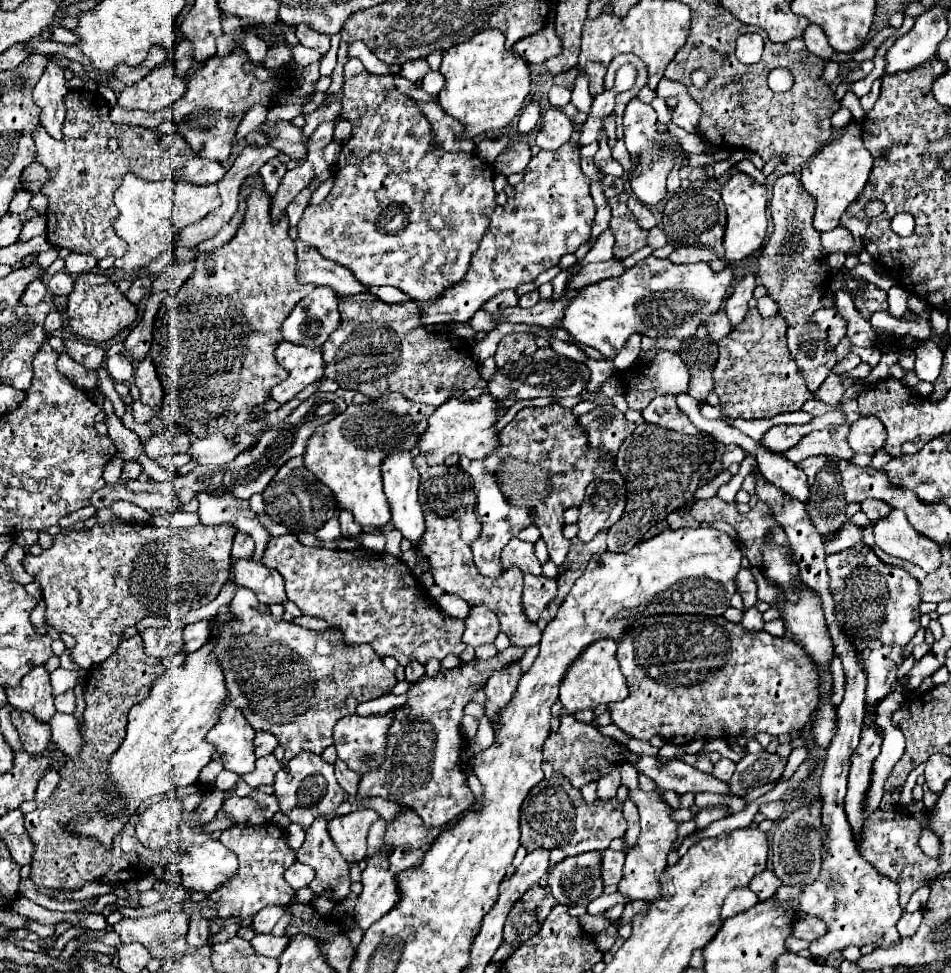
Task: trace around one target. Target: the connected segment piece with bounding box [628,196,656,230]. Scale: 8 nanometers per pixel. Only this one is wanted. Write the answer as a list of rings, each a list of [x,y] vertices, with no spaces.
[[[630,196],[628,208],[632,210],[632,214],[634,214],[634,218],[636,218],[636,222],[642,230],[650,230],[650,228],[656,226],[656,218],[652,216],[652,212],[636,196]]]

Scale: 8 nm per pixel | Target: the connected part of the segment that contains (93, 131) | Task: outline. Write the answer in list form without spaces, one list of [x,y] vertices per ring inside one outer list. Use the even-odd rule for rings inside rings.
[[[68,92],[64,96],[64,106],[66,106],[66,122],[62,128],[64,138],[58,142],[54,138],[50,138],[48,134],[44,134],[44,130],[40,130],[40,126],[34,130],[34,144],[36,144],[36,158],[40,158],[40,162],[48,164],[48,170],[52,176],[52,180],[48,182],[48,186],[44,186],[42,194],[48,196],[48,210],[46,210],[46,218],[48,218],[48,232],[46,238],[52,246],[56,248],[68,248],[70,252],[80,252],[80,254],[90,254],[98,260],[106,258],[106,256],[122,256],[126,252],[126,242],[116,236],[114,226],[112,226],[112,218],[116,218],[116,206],[114,206],[114,192],[120,186],[124,174],[134,172],[140,178],[146,180],[162,180],[162,178],[170,178],[170,180],[186,180],[192,184],[210,184],[210,182],[218,182],[224,176],[224,166],[220,162],[212,162],[212,160],[204,160],[200,156],[196,156],[196,152],[192,152],[192,148],[188,146],[188,142],[184,142],[184,138],[176,132],[176,134],[158,134],[154,130],[140,130],[140,128],[118,128],[110,122],[108,112],[110,106],[108,102],[98,94],[92,92]],[[116,138],[120,148],[116,152],[108,150],[108,140]]]

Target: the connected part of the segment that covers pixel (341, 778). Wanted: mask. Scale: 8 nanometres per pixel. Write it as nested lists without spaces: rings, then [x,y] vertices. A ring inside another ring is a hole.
[[[336,760],[334,768],[336,768],[336,780],[338,780],[338,784],[340,784],[348,794],[356,794],[356,792],[358,792],[360,776],[354,774],[354,770],[350,770],[342,760]]]

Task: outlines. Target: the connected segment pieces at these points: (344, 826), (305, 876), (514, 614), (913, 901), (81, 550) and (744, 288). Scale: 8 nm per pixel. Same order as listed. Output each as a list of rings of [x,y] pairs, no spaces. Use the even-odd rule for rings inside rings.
[[[358,808],[346,816],[336,816],[328,822],[332,842],[338,846],[346,862],[360,862],[366,858],[366,836],[370,824],[378,814],[370,808]]]
[[[292,864],[286,872],[284,872],[284,878],[288,880],[288,884],[294,888],[294,890],[300,890],[304,886],[308,886],[308,882],[312,882],[314,878],[314,870],[312,866],[306,866],[306,864]]]
[[[420,454],[414,458],[414,466],[420,472],[420,504],[426,518],[426,532],[422,534],[416,550],[420,550],[428,562],[434,582],[448,594],[464,598],[470,606],[484,604],[500,620],[500,630],[510,638],[510,644],[528,648],[540,642],[540,628],[528,620],[522,608],[522,578],[524,574],[514,566],[504,568],[498,578],[482,576],[472,560],[472,542],[480,536],[480,522],[474,514],[476,496],[470,476],[456,466],[428,466]]]
[[[922,886],[922,888],[918,888],[914,894],[912,894],[912,898],[910,898],[910,902],[906,904],[906,912],[916,912],[916,910],[922,910],[924,906],[926,906],[926,900],[928,900],[928,896],[930,896],[930,888],[928,886]]]
[[[114,520],[108,524],[94,524],[92,528],[72,530],[70,534],[56,534],[50,548],[40,556],[26,554],[22,564],[24,570],[42,588],[42,598],[46,602],[46,622],[58,632],[68,632],[76,638],[78,650],[72,650],[72,660],[80,668],[92,668],[106,658],[110,658],[128,626],[136,626],[148,616],[182,616],[190,610],[212,602],[224,582],[230,578],[230,548],[236,528],[224,526],[204,526],[196,524],[192,528],[164,528],[154,524],[128,524],[124,520]]]
[[[748,274],[748,276],[744,276],[736,286],[734,286],[734,292],[732,292],[732,296],[726,300],[726,316],[728,316],[728,320],[730,320],[730,324],[732,324],[732,328],[736,328],[742,320],[744,320],[744,316],[746,316],[746,312],[748,312],[748,302],[750,302],[750,298],[752,298],[752,290],[756,288],[756,284],[754,284],[754,276],[752,274]]]

